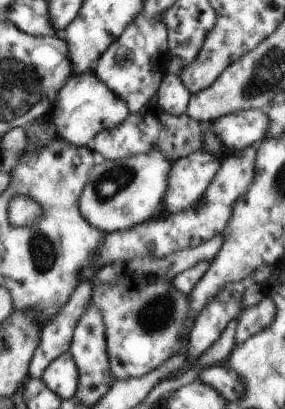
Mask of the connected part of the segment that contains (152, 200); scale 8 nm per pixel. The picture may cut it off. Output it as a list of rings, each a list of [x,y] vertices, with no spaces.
[[[158,150],[113,161],[98,159],[80,196],[82,216],[94,228],[108,233],[134,227],[162,214],[171,162]]]

